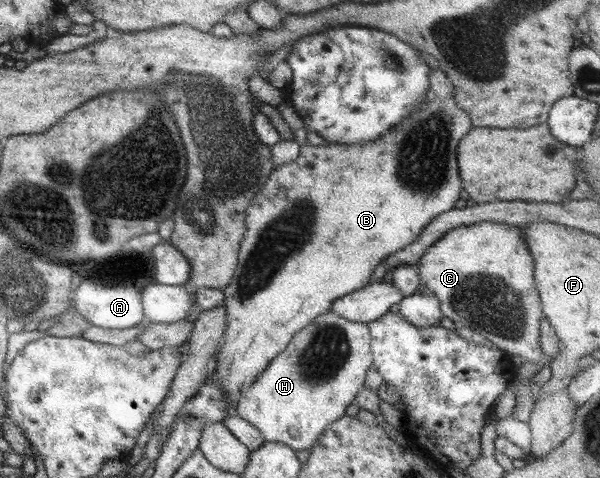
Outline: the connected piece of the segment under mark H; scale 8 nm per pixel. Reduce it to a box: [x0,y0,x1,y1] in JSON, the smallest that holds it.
[235,310,373,451]

